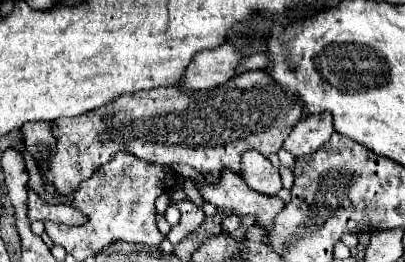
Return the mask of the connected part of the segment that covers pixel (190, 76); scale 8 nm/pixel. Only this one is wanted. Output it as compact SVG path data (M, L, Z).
M227 42L217 48L197 52L177 86L181 90L213 90L235 76L239 60L241 54Z

